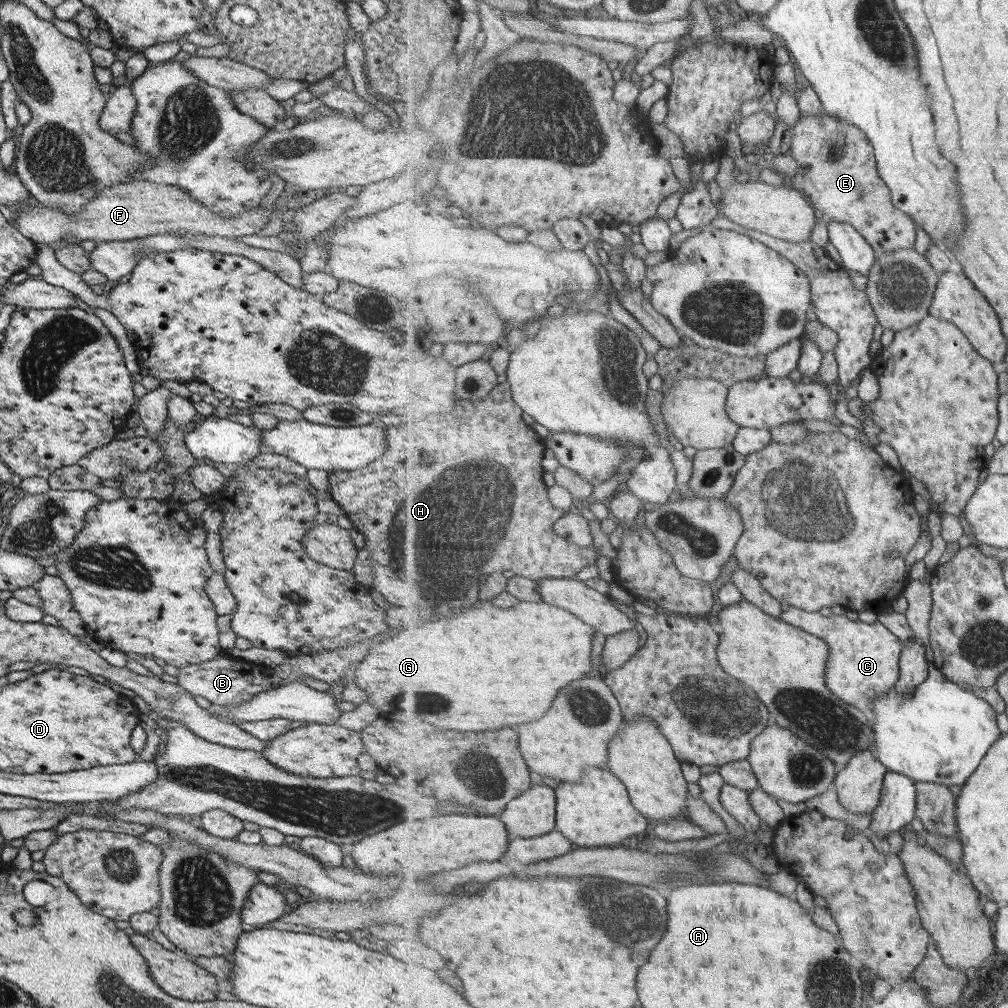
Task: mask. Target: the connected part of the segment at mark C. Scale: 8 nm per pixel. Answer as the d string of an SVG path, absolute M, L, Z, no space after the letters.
M795 606L784 610L781 618L828 642L832 648L826 670L828 686L850 705L870 714L874 710L876 696L886 694L900 681L900 662L905 644L885 624L877 620L866 624L859 620L849 620L845 615L823 616L817 611L805 611Z

